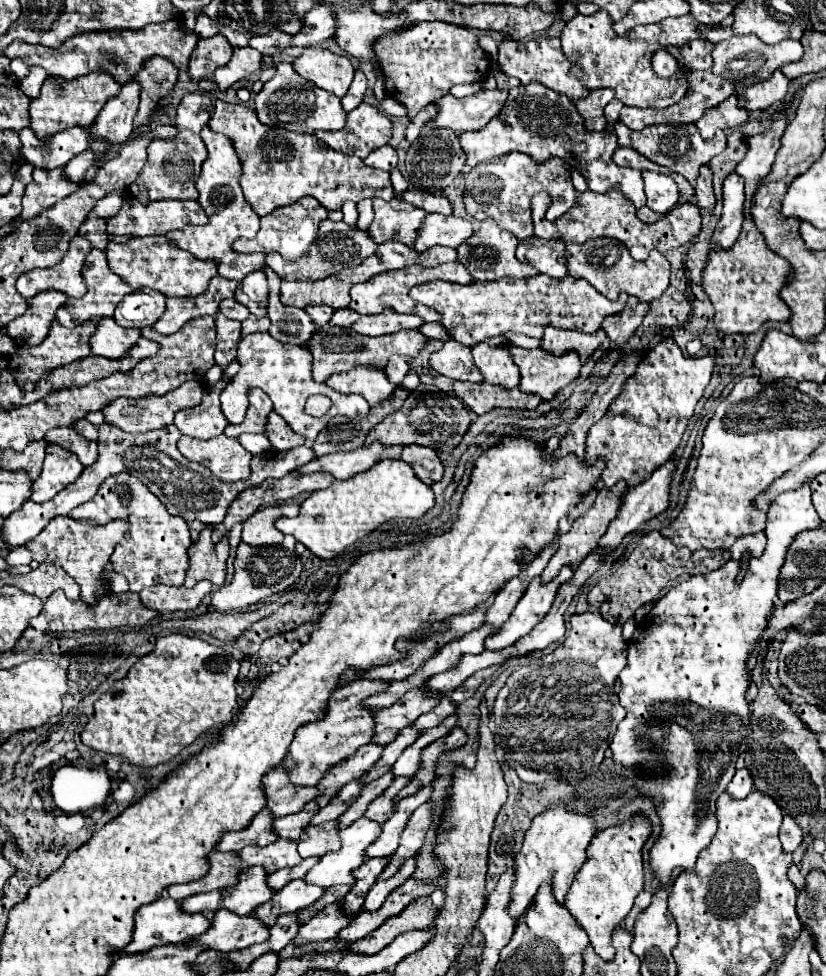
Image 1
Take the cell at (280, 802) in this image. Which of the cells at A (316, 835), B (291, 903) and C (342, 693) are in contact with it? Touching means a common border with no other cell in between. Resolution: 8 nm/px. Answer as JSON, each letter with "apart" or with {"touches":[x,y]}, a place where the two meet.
{"A":"apart","B":"apart","C":{"touches":[289,780]}}

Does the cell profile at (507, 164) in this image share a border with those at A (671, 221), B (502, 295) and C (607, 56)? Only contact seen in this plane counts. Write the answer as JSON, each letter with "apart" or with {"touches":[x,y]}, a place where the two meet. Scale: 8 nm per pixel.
{"A":{"touches":[545,211]},"B":"apart","C":"apart"}

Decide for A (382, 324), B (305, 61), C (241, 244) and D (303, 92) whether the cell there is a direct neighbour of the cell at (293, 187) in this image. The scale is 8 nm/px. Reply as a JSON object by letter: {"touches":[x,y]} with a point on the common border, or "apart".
{"A":"apart","B":"apart","C":{"touches":[296,201]},"D":{"touches":[279,126]}}

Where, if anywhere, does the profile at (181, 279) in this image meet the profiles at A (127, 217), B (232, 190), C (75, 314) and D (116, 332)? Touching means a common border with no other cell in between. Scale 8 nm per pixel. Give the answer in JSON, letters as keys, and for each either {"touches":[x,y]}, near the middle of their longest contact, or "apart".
{"A":{"touches":[147,235]},"B":{"touches":[191,253]},"C":{"touches":[117,273]},"D":"apart"}

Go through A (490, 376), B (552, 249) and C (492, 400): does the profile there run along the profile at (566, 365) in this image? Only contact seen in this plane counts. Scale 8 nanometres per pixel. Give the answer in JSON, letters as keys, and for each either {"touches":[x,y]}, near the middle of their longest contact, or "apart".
{"A":{"touches":[516,364]},"B":"apart","C":{"touches":[530,393]}}

